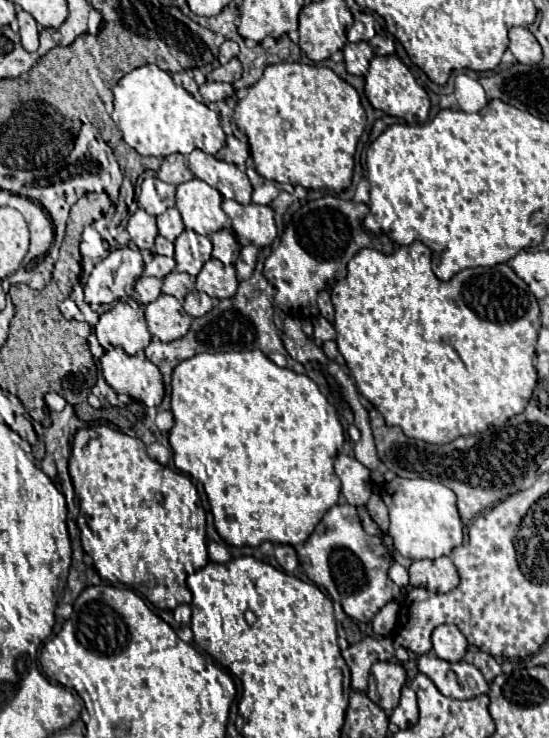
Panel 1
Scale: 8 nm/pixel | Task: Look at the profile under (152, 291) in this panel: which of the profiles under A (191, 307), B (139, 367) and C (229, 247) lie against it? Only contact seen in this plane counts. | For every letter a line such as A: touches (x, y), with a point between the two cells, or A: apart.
A: apart
B: apart
C: apart

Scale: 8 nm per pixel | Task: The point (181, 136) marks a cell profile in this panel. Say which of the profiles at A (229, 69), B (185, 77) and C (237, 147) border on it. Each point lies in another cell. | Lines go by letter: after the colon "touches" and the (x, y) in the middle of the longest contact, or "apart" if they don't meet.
A: apart
B: touches (184, 89)
C: touches (222, 147)

